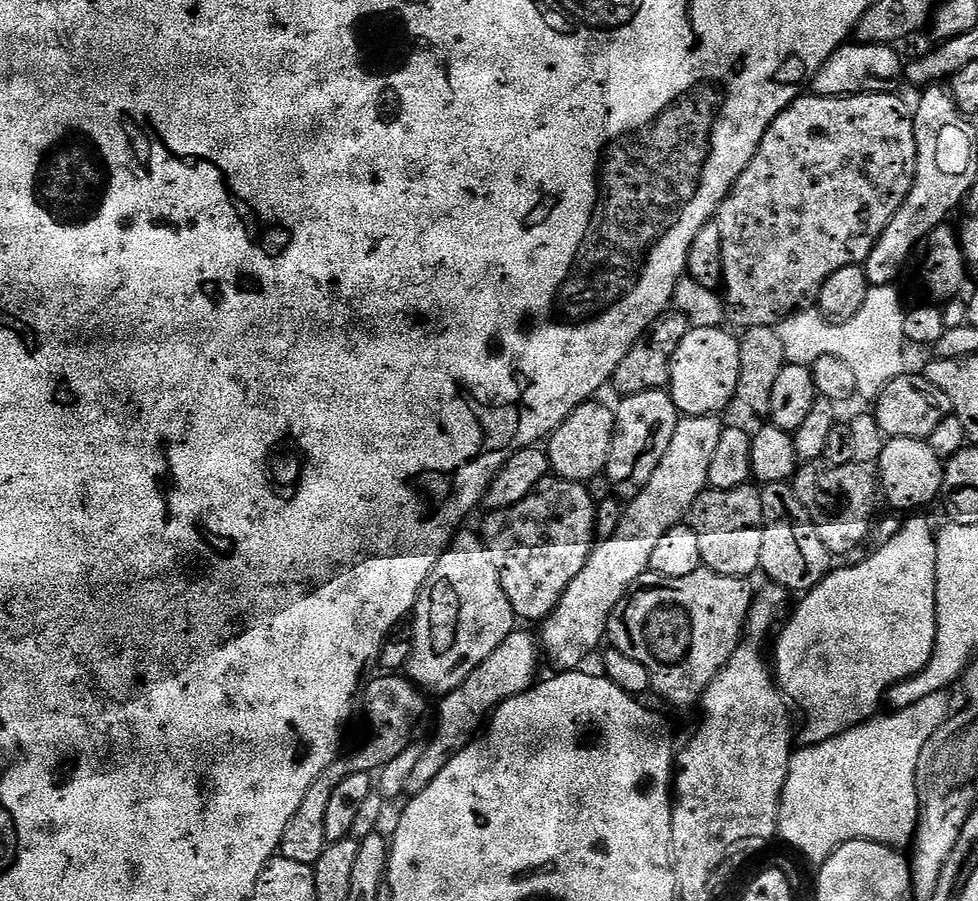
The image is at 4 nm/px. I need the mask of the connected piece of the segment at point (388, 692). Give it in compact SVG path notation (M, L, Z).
M380 678L377 681L377 684L375 681L368 689L362 727L356 739L346 750L346 754L342 754L342 758L338 758L338 762L334 762L334 766L330 766L330 770L322 774L318 782L314 782L310 794L306 794L306 802L302 802L298 814L294 814L282 838L279 855L294 866L312 870L322 856L326 847L326 810L330 807L334 794L338 794L338 790L342 790L342 786L346 786L350 778L372 774L386 766L386 762L407 749L408 743L420 732L425 693L415 683L404 678Z

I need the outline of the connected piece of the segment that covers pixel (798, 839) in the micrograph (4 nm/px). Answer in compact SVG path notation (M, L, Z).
M947 691L935 692L922 698L922 702L914 702L914 706L906 706L906 710L889 711L888 716L877 715L865 724L836 732L829 740L820 740L809 748L797 747L792 753L786 786L780 799L779 839L797 848L816 866L829 860L834 850L851 840L869 840L897 850L903 849L903 844L904 847L911 845L920 817L916 789L918 754L922 754L922 746L926 746L928 739L952 715L954 705L948 695Z

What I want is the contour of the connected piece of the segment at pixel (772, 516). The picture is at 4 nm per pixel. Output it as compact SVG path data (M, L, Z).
M791 483L765 484L760 488L762 498L762 514L764 515L764 533L762 534L762 558L759 571L769 576L771 583L777 588L786 588L789 593L803 594L814 586L821 584L834 568L834 557L826 550L826 542L818 538L818 530L812 524L808 511L796 497L796 489Z

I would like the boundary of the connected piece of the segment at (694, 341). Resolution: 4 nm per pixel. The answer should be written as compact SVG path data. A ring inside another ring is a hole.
M689 327L686 338L678 342L672 359L670 395L676 411L684 416L711 416L723 413L728 403L736 400L740 373L740 341L719 328Z

